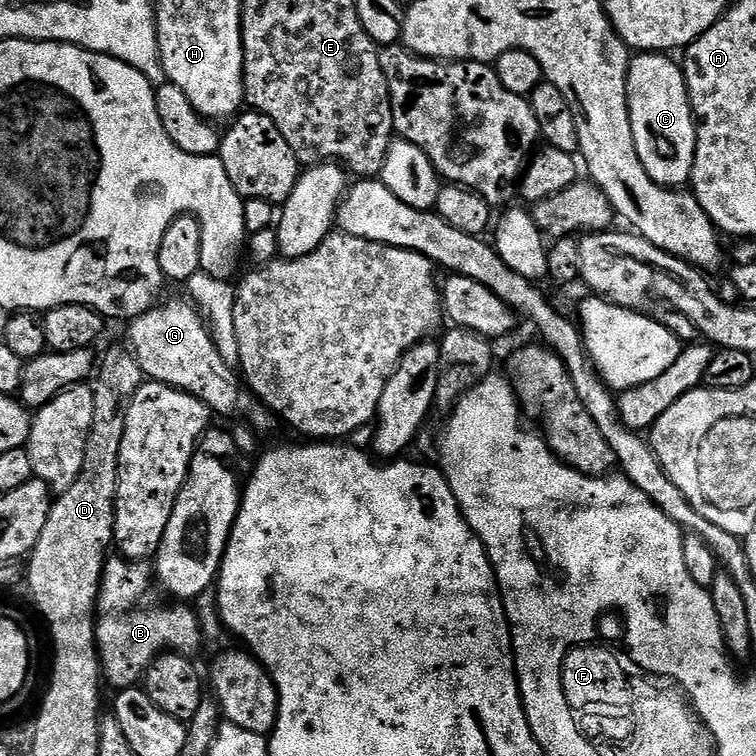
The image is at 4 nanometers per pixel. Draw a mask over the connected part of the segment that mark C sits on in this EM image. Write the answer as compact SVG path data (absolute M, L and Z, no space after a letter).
M641 52L631 57L628 66L628 113L636 153L646 174L650 174L650 178L664 188L679 189L687 185L692 178L696 149L696 119L692 116L684 69L672 59L671 55L658 52Z

